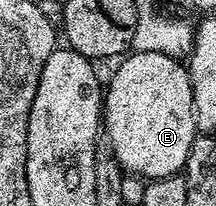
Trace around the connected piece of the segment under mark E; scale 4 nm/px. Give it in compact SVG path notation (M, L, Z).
M141 51L125 54L116 65L116 72L109 83L107 80L102 95L102 129L110 139L108 143L113 155L127 174L138 175L145 181L181 174L198 134L187 66L181 60L166 57L166 53Z

